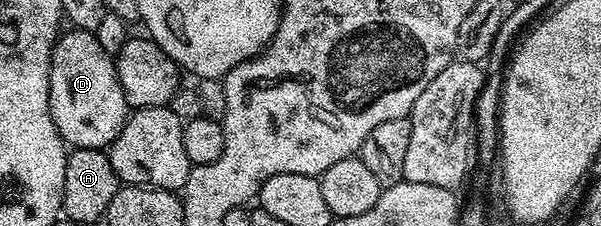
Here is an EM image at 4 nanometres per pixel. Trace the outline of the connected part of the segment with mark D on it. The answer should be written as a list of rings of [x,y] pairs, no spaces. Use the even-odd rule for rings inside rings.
[[[76,28],[68,29],[60,33],[59,37],[55,39],[55,47],[51,53],[51,67],[49,68],[49,112],[53,116],[53,124],[57,128],[57,132],[63,138],[64,143],[68,147],[76,150],[103,150],[110,147],[112,140],[121,132],[121,128],[126,124],[129,117],[129,107],[127,104],[127,97],[121,88],[121,80],[117,76],[117,68],[115,67],[115,59],[109,52],[105,52],[105,48],[101,48],[101,44],[95,38],[94,33],[83,31]]]

